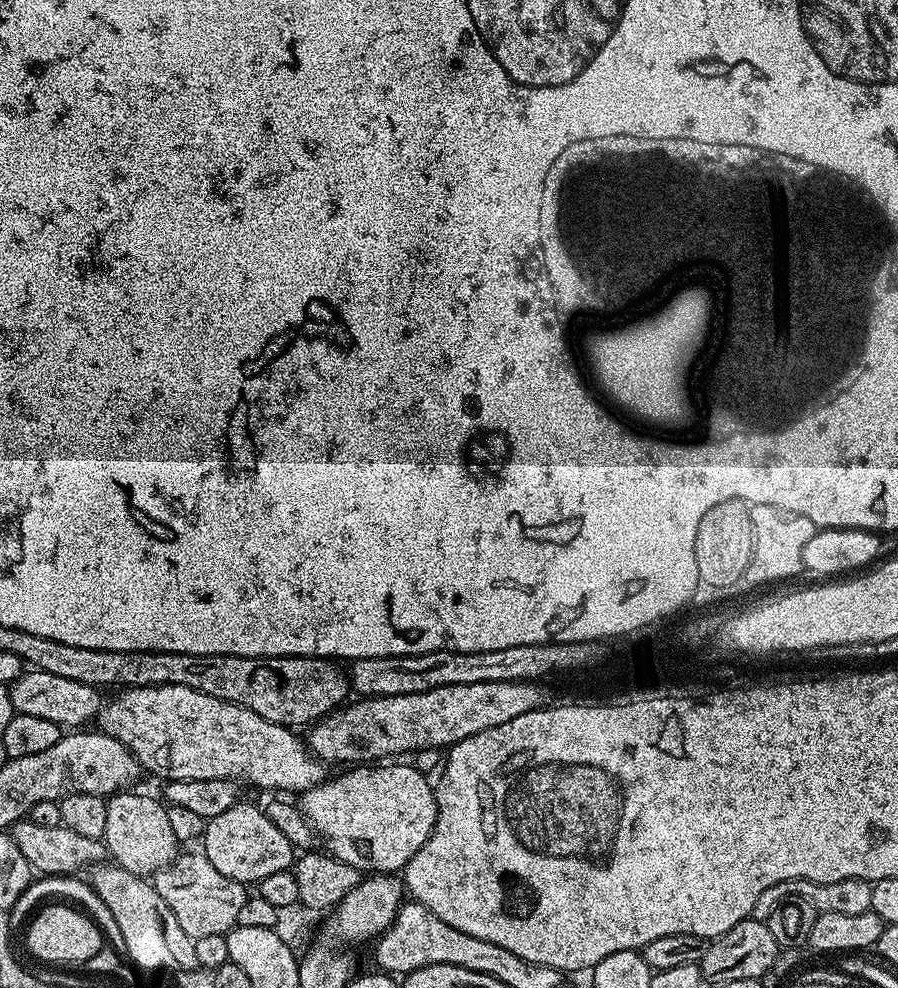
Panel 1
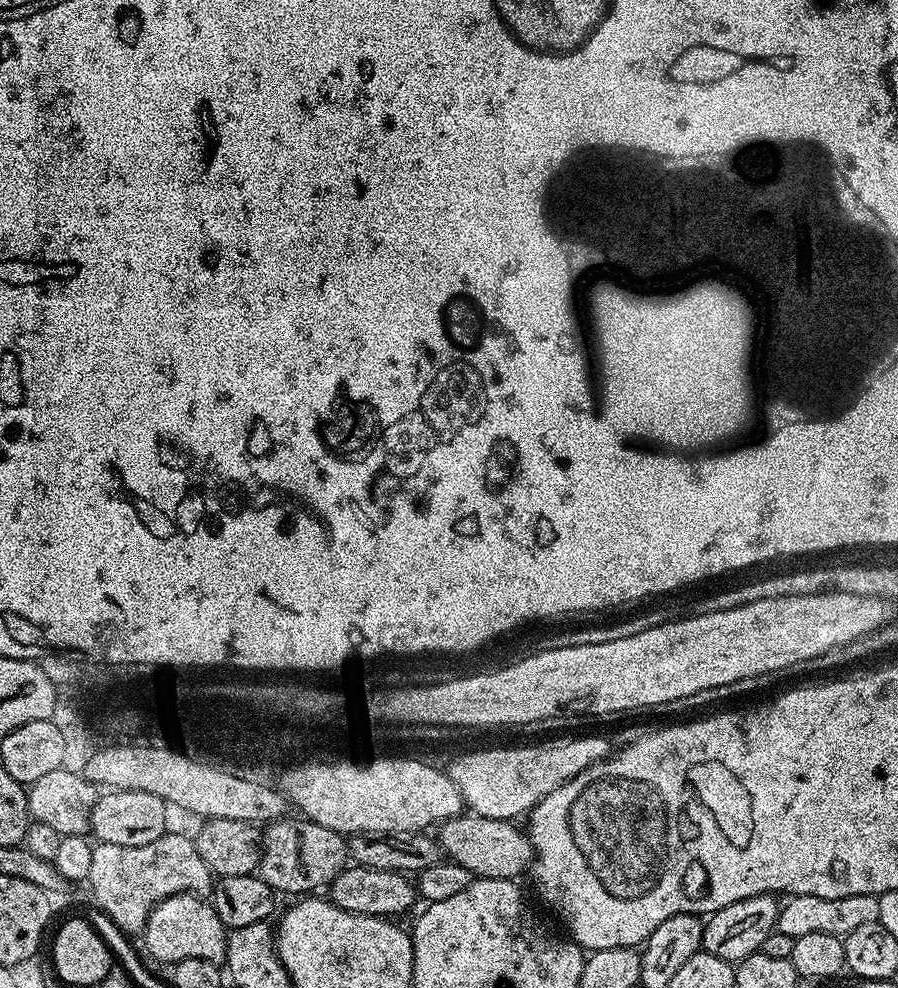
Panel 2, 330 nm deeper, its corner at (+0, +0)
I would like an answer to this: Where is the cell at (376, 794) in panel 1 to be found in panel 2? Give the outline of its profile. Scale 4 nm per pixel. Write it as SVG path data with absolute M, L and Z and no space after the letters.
M461 814L445 820L438 828L438 843L443 855L451 863L466 866L473 877L502 878L516 880L529 871L534 859L532 843L523 831L516 829L511 820L482 818L475 814Z

